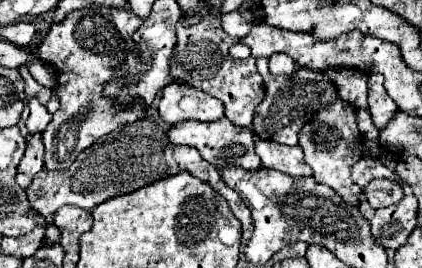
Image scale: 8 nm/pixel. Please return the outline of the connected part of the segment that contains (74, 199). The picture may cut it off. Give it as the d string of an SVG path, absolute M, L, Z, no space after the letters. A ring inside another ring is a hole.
M141 119L137 123L117 127L115 131L103 135L103 139L95 141L87 151L83 151L67 171L51 173L51 171L43 169L41 173L37 173L33 177L33 181L25 193L29 193L27 195L29 207L37 215L49 217L63 205L77 205L77 207L91 211L93 207L97 207L99 203L103 203L111 197L137 191L149 183L177 175L181 171L187 171L193 177L197 177L199 181L209 183L215 189L215 193L219 193L221 197L227 199L231 211L241 221L241 227L243 227L241 243L245 247L253 235L253 219L251 219L251 213L247 211L247 205L239 199L239 195L235 195L235 191L231 191L221 181L219 171L215 167L211 167L211 163L201 159L199 151L195 151L193 147L173 145L167 139L167 133L155 121L149 121L149 119Z

